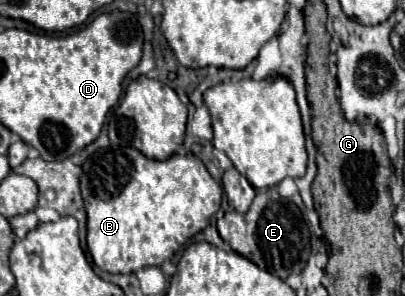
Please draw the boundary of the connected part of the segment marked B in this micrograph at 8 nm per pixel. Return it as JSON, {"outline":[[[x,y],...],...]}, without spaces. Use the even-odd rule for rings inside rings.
{"outline":[[[102,148],[82,166],[80,190],[88,214],[86,246],[98,268],[112,274],[130,274],[144,266],[160,266],[194,234],[210,224],[222,200],[222,188],[194,154],[174,154],[168,160],[150,160],[136,148]]]}

